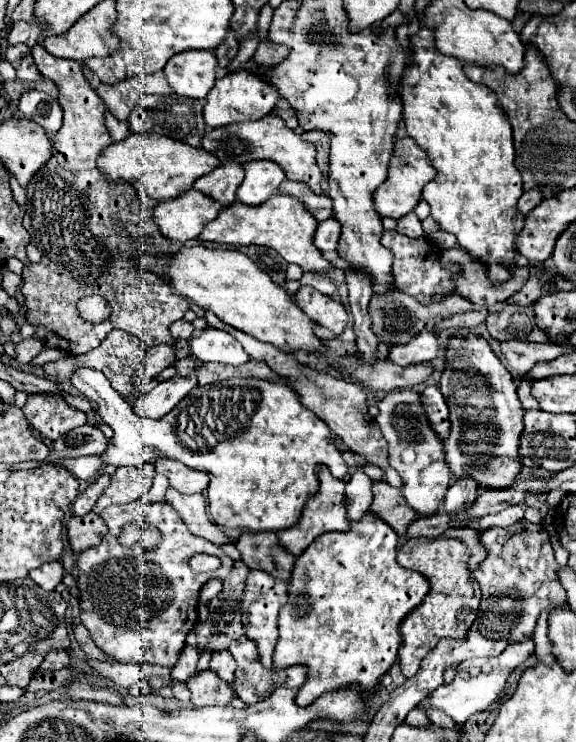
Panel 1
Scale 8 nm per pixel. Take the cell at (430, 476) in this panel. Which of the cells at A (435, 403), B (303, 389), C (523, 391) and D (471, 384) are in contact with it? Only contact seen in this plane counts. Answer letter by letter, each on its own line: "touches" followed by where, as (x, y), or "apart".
A: touches (427, 419)
B: touches (387, 453)
C: apart
D: touches (446, 461)

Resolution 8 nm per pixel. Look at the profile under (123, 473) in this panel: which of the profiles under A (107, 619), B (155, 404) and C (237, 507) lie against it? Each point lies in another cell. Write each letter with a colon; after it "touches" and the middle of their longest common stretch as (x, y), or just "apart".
A: touches (118, 503)
B: apart
C: touches (129, 465)

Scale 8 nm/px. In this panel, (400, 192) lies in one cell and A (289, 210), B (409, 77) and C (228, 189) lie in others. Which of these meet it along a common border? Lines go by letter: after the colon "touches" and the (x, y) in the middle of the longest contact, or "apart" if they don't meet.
A: apart
B: touches (427, 161)
C: apart

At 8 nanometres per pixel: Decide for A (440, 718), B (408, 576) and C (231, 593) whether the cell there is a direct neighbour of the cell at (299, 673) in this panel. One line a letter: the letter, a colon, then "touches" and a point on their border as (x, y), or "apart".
A: apart
B: touches (291, 666)
C: touches (234, 641)

